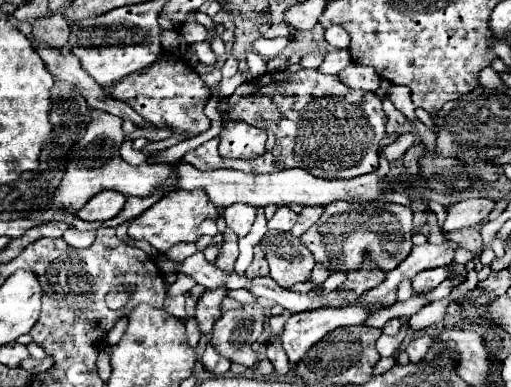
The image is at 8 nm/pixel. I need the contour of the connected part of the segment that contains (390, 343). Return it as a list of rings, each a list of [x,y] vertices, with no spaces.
[[[402,328],[398,336],[386,336],[386,334],[382,334],[382,336],[378,338],[378,342],[376,342],[378,354],[380,354],[380,356],[394,356],[394,350],[402,344],[404,336],[406,336],[406,328]]]

